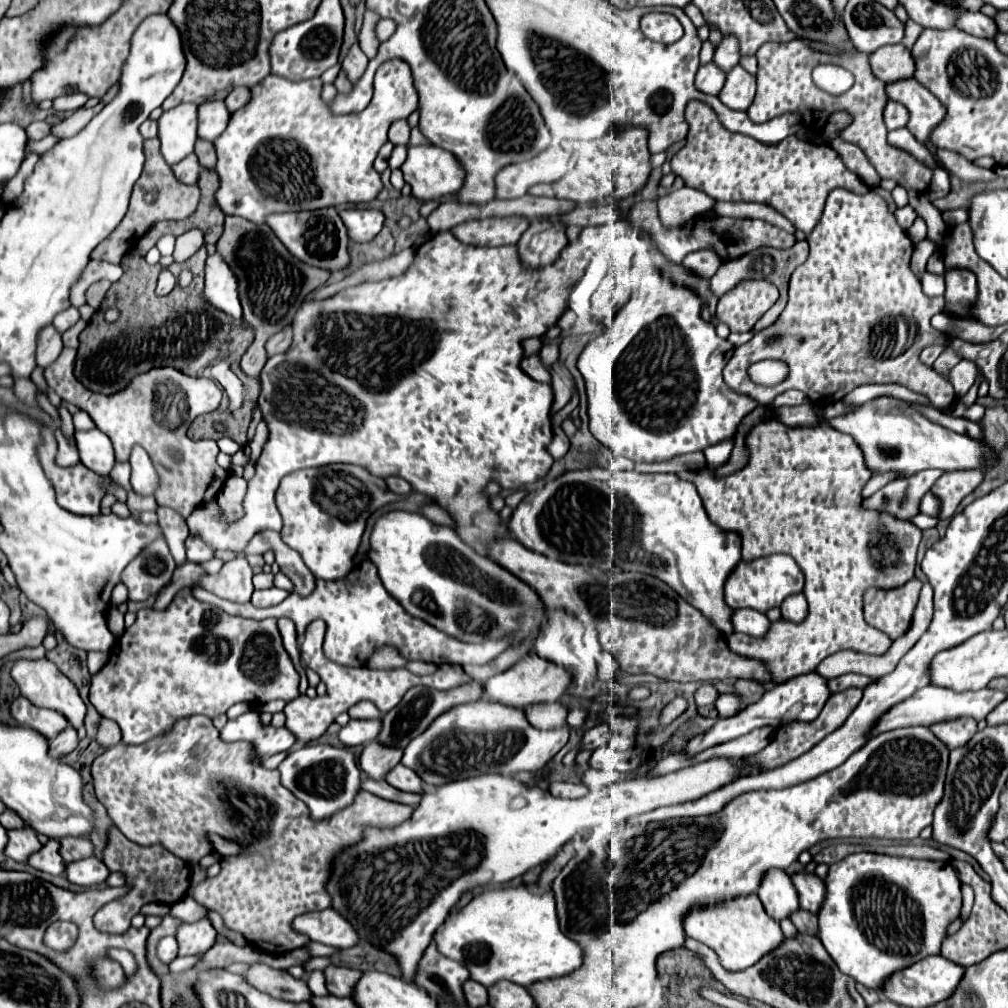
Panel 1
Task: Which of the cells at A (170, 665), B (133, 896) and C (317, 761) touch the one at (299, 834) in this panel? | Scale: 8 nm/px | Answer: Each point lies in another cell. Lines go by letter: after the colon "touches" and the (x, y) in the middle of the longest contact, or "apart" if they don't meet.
A: touches (168, 729)
B: touches (153, 844)
C: touches (305, 804)

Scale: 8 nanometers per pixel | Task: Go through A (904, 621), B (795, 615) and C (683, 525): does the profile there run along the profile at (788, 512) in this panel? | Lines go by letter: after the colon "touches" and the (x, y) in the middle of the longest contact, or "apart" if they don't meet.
A: touches (862, 606)
B: touches (804, 617)
C: touches (708, 515)

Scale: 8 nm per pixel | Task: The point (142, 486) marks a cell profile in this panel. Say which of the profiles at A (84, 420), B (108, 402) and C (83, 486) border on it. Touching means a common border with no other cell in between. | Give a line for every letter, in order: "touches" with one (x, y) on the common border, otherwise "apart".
A: apart
B: touches (150, 460)
C: apart

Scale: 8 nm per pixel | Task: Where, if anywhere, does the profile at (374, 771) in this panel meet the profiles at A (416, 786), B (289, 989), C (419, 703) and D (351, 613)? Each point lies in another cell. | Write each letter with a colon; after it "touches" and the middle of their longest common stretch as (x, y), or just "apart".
A: touches (391, 770)
B: apart
C: touches (389, 746)
D: apart

